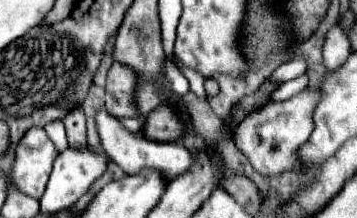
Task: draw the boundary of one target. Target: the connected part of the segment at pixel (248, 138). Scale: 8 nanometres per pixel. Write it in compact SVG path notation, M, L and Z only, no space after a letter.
M303 90L289 100L283 102L269 102L261 108L261 112L253 112L247 116L239 128L235 146L247 156L251 166L263 176L277 176L297 166L293 160L293 152L309 140L309 132L313 132L313 108L317 108L317 100L321 100L321 90Z

